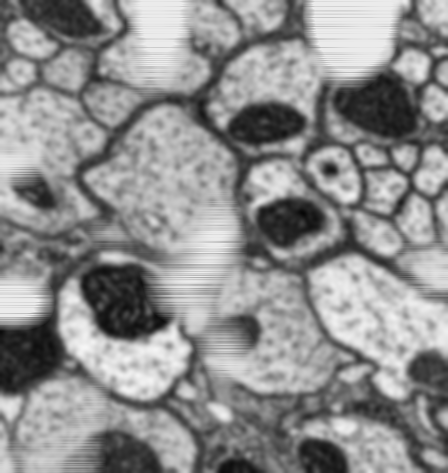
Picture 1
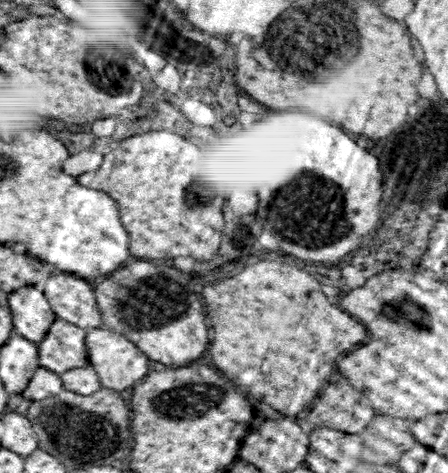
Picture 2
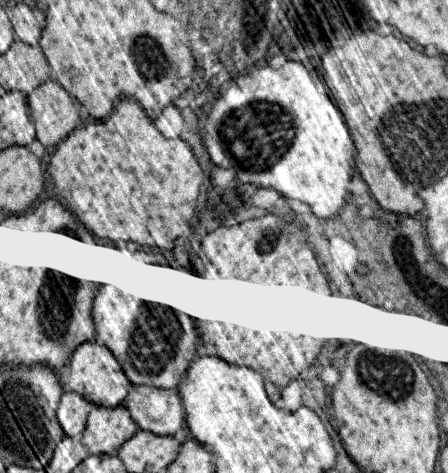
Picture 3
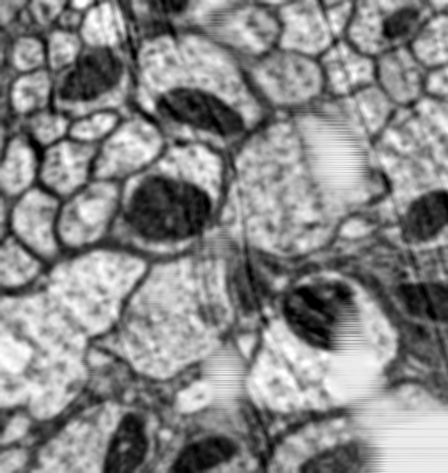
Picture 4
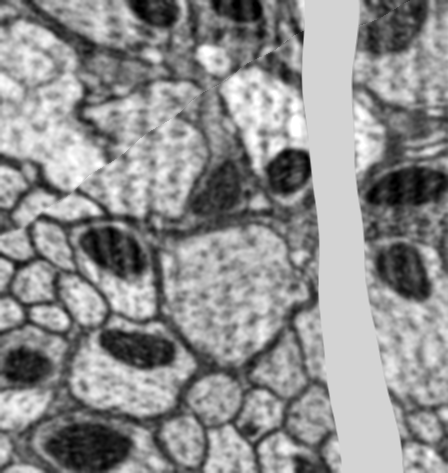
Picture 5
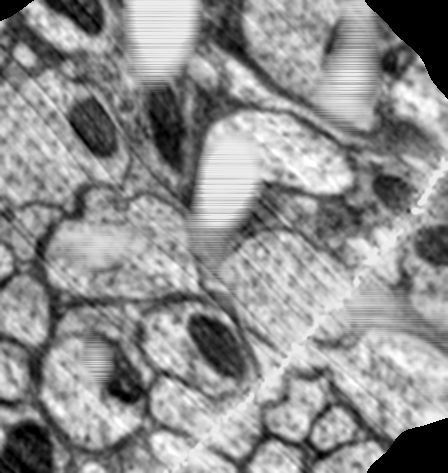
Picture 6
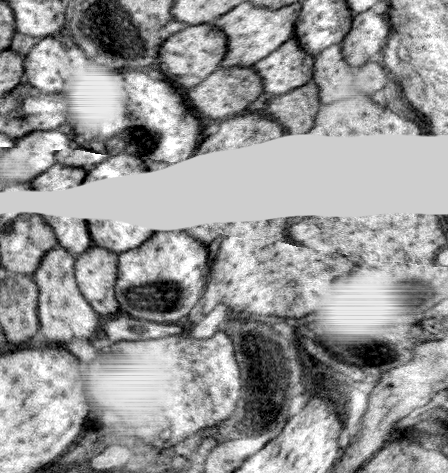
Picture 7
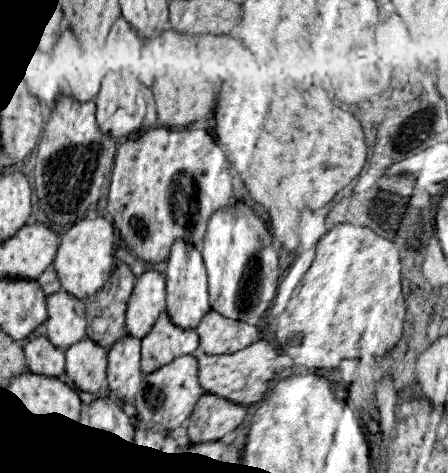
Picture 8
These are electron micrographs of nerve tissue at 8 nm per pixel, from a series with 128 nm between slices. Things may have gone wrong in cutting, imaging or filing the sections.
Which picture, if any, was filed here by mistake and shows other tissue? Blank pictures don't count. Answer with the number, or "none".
none

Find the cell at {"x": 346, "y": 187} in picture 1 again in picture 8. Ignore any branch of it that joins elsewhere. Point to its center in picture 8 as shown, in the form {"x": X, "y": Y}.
{"x": 187, "y": 300}

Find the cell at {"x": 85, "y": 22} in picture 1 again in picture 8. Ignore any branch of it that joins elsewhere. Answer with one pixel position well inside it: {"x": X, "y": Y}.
{"x": 143, "y": 2}

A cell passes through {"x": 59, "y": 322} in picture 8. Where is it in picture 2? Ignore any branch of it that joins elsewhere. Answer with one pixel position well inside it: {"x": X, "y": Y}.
{"x": 42, "y": 472}

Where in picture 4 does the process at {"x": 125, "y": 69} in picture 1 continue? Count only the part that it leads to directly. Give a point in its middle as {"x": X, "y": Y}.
{"x": 346, "y": 71}

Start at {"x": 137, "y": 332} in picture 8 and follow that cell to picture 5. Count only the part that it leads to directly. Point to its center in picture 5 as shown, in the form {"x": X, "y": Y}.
{"x": 53, "y": 317}

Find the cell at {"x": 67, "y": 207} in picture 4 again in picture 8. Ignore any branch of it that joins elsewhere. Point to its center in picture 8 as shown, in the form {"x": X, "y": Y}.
{"x": 219, "y": 337}

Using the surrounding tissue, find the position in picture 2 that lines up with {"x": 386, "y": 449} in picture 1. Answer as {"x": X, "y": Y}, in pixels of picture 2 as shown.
{"x": 49, "y": 95}

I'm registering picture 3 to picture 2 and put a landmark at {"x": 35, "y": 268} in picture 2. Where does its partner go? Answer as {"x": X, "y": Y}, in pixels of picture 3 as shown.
{"x": 182, "y": 438}

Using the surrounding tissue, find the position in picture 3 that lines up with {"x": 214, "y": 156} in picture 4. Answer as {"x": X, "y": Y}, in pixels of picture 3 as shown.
{"x": 111, "y": 300}

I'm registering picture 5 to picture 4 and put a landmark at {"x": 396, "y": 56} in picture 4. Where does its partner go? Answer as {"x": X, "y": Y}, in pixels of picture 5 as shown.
{"x": 313, "y": 445}

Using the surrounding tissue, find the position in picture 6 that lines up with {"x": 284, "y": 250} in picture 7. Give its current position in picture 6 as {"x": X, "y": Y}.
{"x": 126, "y": 247}

